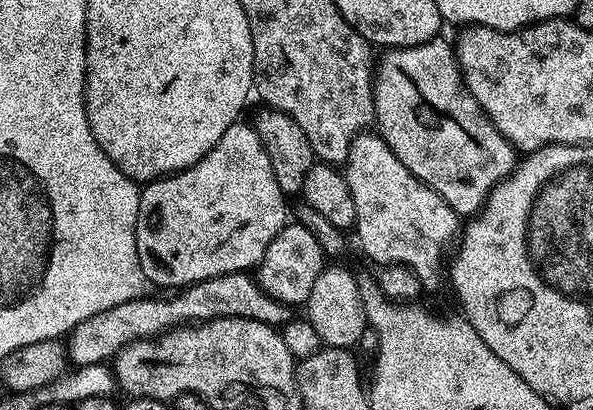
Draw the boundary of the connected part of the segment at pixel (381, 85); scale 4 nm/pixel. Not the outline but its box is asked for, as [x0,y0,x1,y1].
[372,35,518,215]

